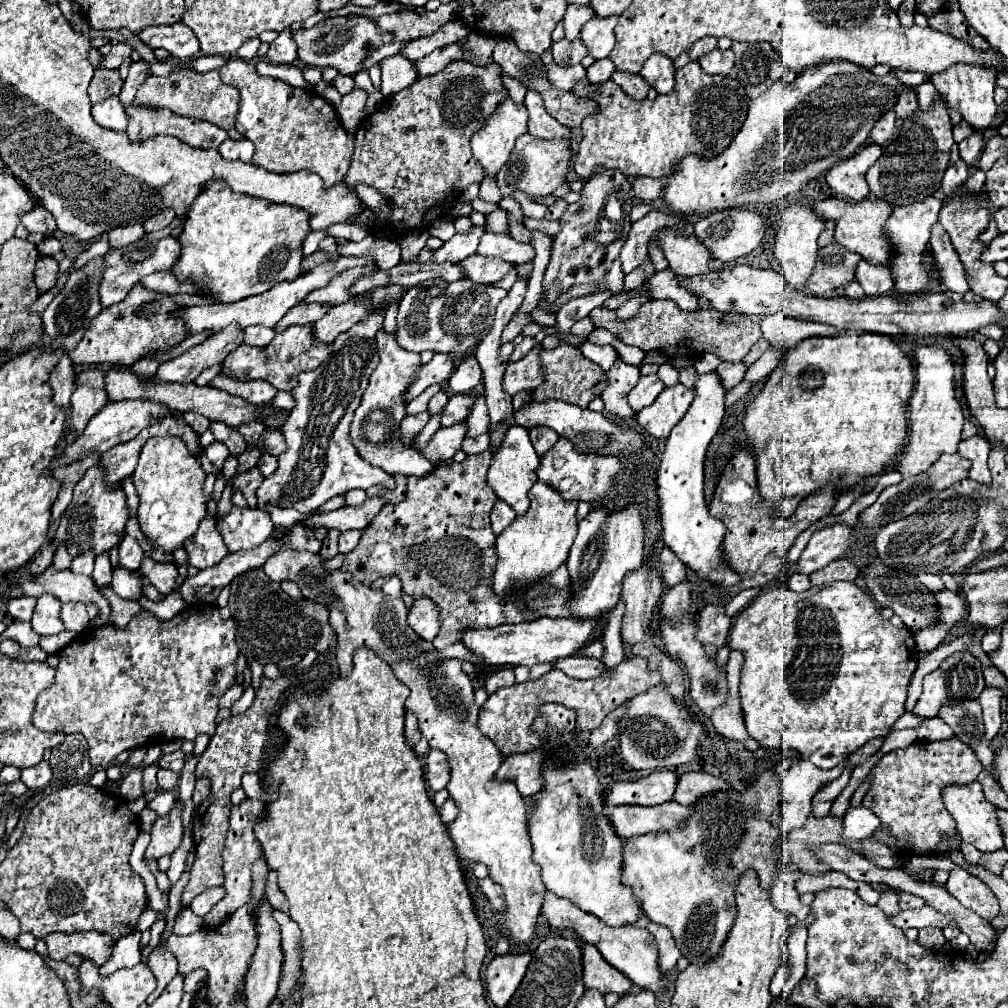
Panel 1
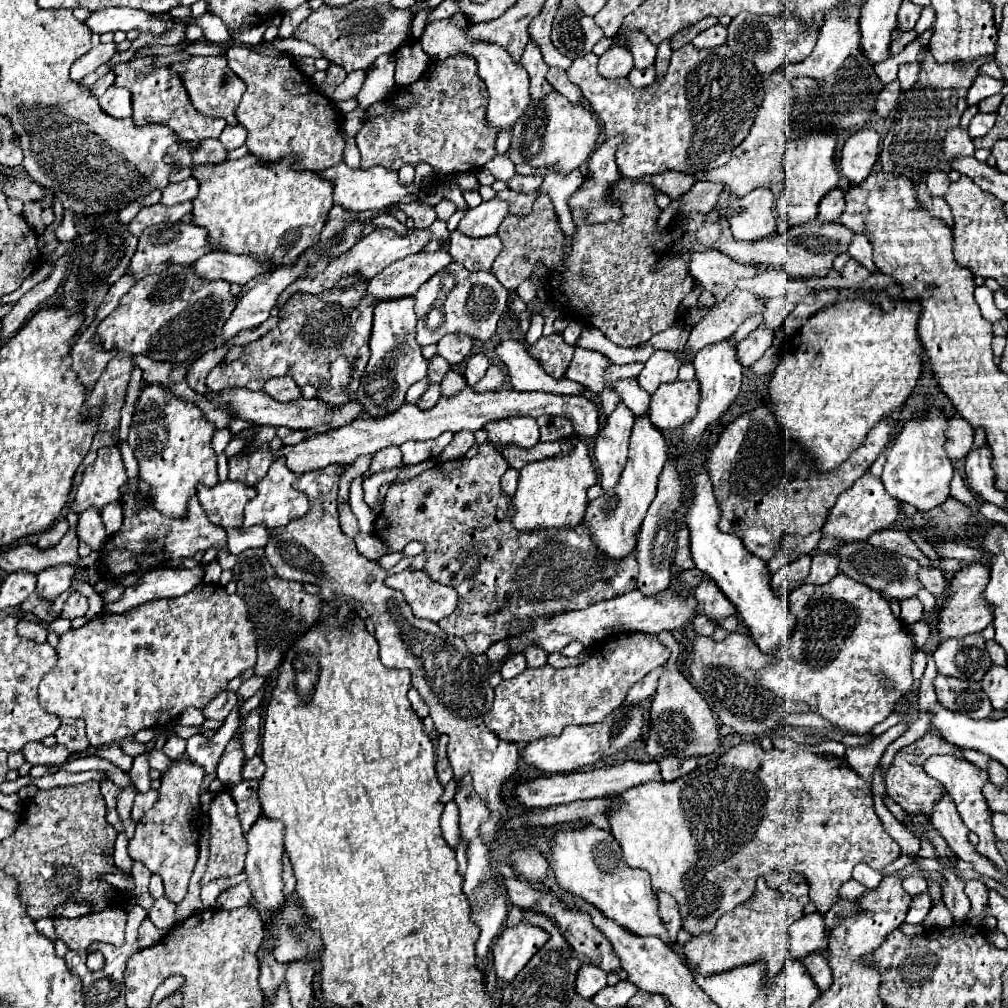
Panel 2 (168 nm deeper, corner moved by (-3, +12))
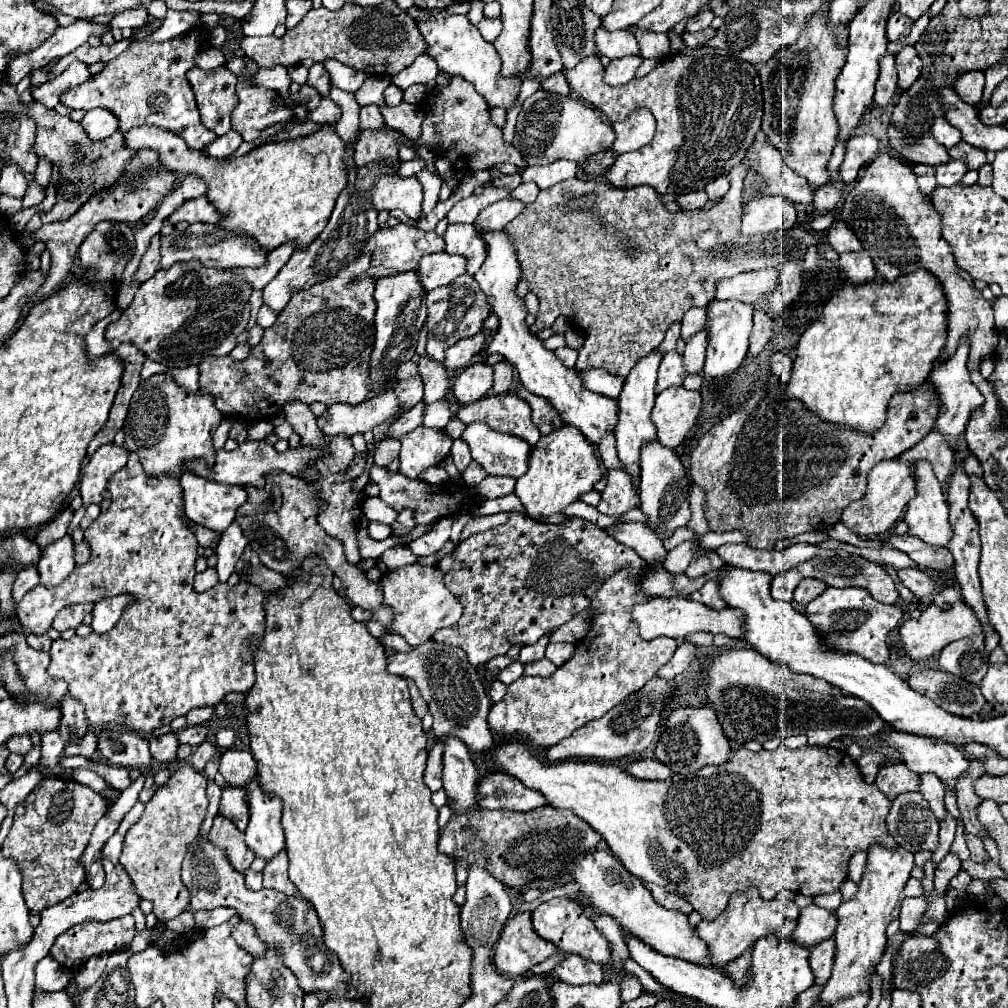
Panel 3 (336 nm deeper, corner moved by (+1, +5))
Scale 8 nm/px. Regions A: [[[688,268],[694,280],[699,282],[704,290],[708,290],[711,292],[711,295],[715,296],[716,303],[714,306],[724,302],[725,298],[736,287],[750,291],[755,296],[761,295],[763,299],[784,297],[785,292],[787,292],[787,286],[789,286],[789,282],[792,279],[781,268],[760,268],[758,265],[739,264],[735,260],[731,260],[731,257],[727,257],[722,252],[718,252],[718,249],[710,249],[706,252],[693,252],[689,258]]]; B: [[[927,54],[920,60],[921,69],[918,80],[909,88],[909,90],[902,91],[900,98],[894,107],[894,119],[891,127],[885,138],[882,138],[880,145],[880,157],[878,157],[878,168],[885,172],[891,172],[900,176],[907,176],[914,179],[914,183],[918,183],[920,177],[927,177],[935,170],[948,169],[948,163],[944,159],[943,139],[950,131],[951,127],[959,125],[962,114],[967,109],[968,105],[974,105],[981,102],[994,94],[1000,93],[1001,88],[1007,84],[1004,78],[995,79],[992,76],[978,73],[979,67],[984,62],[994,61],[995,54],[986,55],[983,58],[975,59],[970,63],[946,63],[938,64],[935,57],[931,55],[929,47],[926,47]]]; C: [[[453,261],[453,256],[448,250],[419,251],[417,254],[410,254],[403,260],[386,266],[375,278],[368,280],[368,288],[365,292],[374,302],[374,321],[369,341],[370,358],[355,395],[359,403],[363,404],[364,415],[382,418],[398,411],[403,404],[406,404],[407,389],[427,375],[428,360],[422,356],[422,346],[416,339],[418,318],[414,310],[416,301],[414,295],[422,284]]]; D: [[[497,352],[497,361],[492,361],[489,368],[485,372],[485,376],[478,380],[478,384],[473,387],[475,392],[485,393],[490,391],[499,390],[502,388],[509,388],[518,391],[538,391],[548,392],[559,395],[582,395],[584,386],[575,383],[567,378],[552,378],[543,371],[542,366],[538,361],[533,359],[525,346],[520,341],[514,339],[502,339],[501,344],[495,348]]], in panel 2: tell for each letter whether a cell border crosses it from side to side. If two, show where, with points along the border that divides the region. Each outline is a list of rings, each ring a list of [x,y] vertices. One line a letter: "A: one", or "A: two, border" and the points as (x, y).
A: two, border (760, 268), (750, 278), (742, 278), (737, 283), (738, 286)
B: two, border (978, 73), (967, 89), (966, 102), (968, 104)
C: two, border (413, 297), (405, 295), (399, 298), (383, 299), (374, 303)
D: two, border (496, 361), (499, 361), (504, 366), (509, 378), (509, 385)

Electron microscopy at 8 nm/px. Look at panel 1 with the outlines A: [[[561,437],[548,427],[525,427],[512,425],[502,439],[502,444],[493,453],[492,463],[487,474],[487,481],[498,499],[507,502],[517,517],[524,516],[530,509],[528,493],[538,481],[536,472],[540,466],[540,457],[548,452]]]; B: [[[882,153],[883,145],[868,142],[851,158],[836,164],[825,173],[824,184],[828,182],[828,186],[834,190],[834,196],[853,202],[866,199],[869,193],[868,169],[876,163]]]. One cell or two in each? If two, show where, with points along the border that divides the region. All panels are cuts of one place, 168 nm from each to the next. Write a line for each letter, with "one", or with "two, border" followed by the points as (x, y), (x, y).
A: two, border (529, 429), (529, 439), (539, 457)
B: one

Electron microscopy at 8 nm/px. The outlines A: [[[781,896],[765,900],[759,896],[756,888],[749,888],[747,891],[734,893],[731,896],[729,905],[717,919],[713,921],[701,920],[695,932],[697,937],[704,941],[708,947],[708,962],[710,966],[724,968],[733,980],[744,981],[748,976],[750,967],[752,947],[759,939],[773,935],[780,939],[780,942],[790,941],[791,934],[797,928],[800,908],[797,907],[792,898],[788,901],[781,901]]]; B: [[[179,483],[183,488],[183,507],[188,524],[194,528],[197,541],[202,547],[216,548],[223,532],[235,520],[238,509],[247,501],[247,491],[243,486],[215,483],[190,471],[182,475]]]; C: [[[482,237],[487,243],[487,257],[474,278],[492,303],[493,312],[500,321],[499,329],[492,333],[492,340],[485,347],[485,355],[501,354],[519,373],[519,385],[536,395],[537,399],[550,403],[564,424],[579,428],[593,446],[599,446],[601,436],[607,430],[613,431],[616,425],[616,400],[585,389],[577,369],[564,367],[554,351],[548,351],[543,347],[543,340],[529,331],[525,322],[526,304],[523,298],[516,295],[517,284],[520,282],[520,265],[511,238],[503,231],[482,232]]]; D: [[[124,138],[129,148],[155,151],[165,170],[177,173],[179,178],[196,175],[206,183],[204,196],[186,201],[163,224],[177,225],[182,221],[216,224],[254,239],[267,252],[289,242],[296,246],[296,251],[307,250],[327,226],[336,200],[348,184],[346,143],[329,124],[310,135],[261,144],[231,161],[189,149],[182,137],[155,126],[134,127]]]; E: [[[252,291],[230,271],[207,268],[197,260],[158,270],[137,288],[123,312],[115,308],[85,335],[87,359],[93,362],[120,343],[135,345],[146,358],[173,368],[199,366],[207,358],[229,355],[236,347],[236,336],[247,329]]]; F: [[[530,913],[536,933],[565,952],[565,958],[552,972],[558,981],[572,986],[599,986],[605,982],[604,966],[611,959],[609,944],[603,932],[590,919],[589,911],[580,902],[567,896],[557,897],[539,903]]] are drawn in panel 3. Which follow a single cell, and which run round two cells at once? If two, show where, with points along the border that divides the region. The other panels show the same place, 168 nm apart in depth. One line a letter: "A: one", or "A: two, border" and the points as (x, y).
A: two, border (751, 950), (748, 949), (723, 967)
B: two, border (187, 520), (189, 519), (206, 528), (217, 530), (221, 534)
C: one
D: two, border (204, 195), (219, 215), (216, 223)
E: two, border (122, 312), (105, 328), (103, 334), (114, 345)
F: two, border (565, 954), (579, 954), (603, 966)

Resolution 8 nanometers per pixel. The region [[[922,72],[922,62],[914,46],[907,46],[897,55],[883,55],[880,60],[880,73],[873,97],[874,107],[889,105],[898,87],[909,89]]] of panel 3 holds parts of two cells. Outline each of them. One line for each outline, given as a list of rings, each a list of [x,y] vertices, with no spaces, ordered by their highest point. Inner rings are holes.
[[[907,46],[895,55],[896,75],[898,87],[909,89],[922,72],[922,62],[914,46]]]
[[[888,53],[880,60],[880,73],[873,97],[874,107],[885,108],[886,105],[889,105],[897,89],[898,75],[896,75],[895,55]]]

